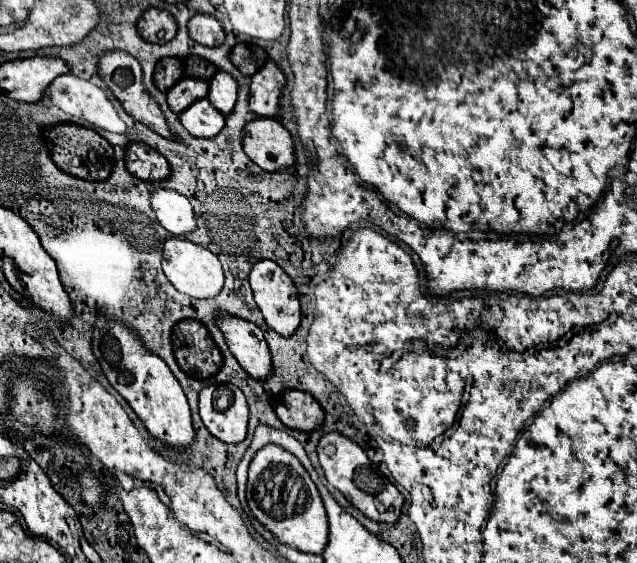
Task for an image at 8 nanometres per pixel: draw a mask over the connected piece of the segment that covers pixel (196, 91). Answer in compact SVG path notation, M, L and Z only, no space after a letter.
M180 78L168 92L168 106L174 114L180 114L182 110L186 110L192 102L206 98L208 94L208 84L204 80L196 80L196 78Z

